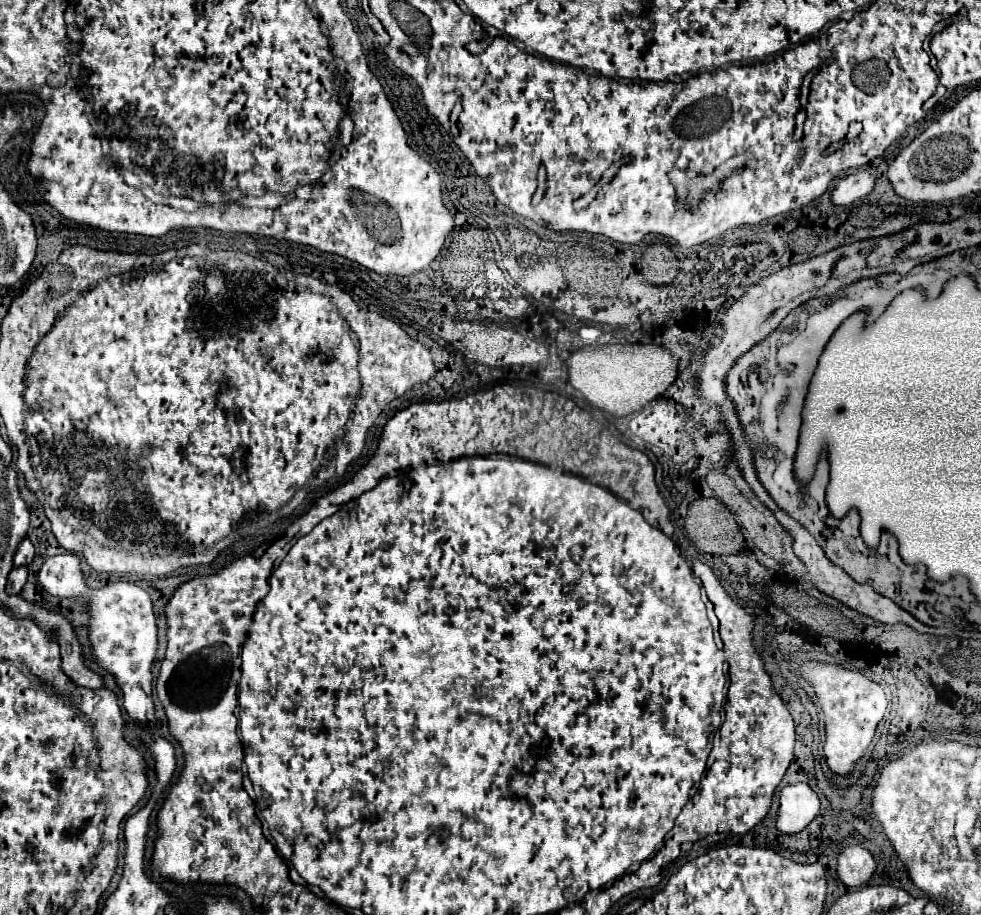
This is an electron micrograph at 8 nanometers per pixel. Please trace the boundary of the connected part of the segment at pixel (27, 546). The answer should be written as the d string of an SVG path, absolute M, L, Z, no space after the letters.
M24 538L20 544L18 544L18 550L14 554L14 566L28 566L34 558L34 546L28 538Z

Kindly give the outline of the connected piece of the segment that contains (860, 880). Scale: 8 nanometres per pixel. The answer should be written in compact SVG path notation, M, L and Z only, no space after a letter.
M846 846L838 854L838 878L846 886L864 886L872 872L876 870L876 862L872 854L862 846Z

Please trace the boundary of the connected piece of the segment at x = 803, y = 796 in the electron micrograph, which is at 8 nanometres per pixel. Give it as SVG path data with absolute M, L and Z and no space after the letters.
M788 784L780 792L776 828L784 834L802 832L820 812L820 798L808 784Z

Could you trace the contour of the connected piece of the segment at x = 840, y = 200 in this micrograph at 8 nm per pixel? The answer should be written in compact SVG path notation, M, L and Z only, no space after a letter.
M858 170L846 178L840 178L834 192L832 192L832 202L834 204L854 204L856 200L864 198L866 194L870 194L876 186L876 176L868 170Z

